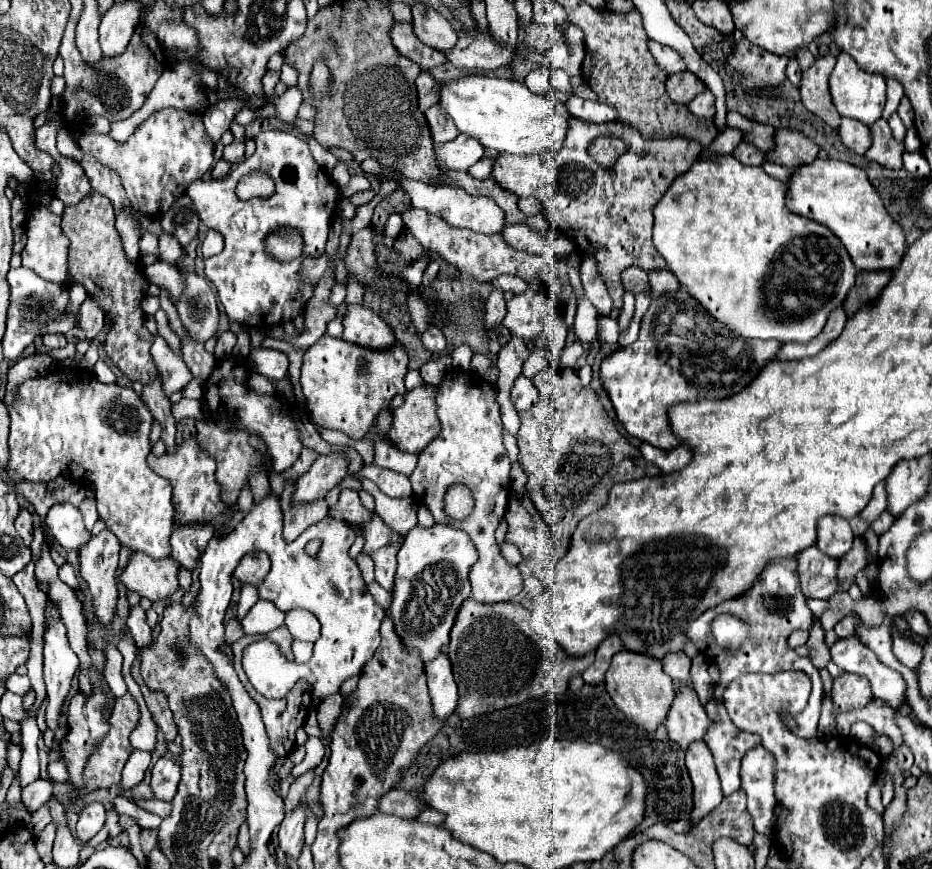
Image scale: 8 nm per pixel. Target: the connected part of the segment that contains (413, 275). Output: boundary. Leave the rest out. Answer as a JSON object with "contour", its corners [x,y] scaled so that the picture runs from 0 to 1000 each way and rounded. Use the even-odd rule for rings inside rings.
{"contour":[[[452,298],[452,300],[443,303],[439,310],[435,310],[432,314],[428,314],[428,319],[432,319],[437,323],[437,328],[443,330],[443,333],[452,330],[452,319],[454,319],[454,312],[458,310],[458,305],[460,305],[460,300]]]}

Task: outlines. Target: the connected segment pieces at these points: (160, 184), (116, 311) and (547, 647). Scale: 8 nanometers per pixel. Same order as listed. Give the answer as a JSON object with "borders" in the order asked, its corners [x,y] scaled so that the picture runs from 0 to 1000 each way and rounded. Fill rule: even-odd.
{"borders":[[[[186,123],[160,132],[130,167],[106,153],[89,153],[85,167],[108,183],[111,190],[126,197],[141,241],[153,243],[153,247],[164,252],[173,250],[201,220],[203,211],[216,206],[229,190],[229,162],[222,158],[216,135],[203,132],[203,128],[186,128]]],[[[102,220],[87,234],[70,238],[65,250],[65,266],[76,277],[72,326],[89,328],[93,339],[106,351],[113,365],[119,365],[115,369],[117,381],[111,392],[113,409],[132,427],[132,432],[138,434],[141,441],[164,441],[164,436],[168,436],[168,425],[160,406],[164,386],[156,376],[156,360],[151,356],[151,346],[158,342],[160,321],[156,312],[151,314],[151,305],[147,300],[138,300],[132,289],[130,273],[123,264],[121,236]]],[[[501,689],[495,696],[484,724],[480,751],[486,765],[488,784],[492,788],[492,811],[488,818],[495,825],[503,827],[508,823],[559,811],[568,804],[576,804],[593,795],[604,795],[617,774],[623,774],[626,768],[636,763],[636,751],[623,758],[615,758],[606,754],[598,740],[593,742],[585,740],[585,735],[572,735],[576,728],[563,717],[565,703],[559,696],[518,696],[508,689]]]]}

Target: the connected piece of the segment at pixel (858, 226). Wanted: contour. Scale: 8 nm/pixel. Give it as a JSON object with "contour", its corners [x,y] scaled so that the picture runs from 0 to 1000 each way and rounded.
{"contour":[[[874,183],[855,192],[844,208],[844,238],[866,252],[889,261],[911,289],[920,310],[941,312],[960,310],[971,291],[971,268],[962,254],[956,252],[943,222],[932,211],[926,194],[896,185],[896,183]]]}

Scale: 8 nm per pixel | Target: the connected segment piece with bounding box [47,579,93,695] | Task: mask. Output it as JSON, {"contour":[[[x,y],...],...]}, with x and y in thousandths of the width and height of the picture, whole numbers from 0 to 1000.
{"contour":[[[57,666],[53,680],[50,680],[53,689],[61,696],[63,705],[68,708],[70,712],[70,719],[72,719],[72,726],[74,726],[74,735],[76,735],[76,745],[80,745],[78,749],[83,751],[83,756],[87,758],[87,777],[85,777],[85,793],[91,797],[91,800],[98,800],[100,795],[100,788],[95,786],[95,779],[93,779],[93,772],[98,768],[98,756],[93,751],[93,722],[91,722],[91,710],[89,710],[89,699],[80,685],[80,680],[70,673],[68,669],[63,666]]]}

